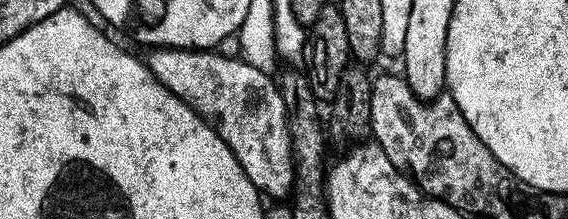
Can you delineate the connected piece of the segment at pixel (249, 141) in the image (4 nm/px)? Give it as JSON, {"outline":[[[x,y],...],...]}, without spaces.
{"outline":[[[154,47],[147,63],[151,74],[167,90],[171,90],[185,104],[190,104],[199,115],[210,122],[215,121],[215,129],[227,142],[235,154],[239,166],[247,174],[258,192],[269,198],[285,198],[293,191],[293,151],[287,126],[285,103],[278,81],[270,73],[255,70],[247,61],[240,58],[232,60],[229,56],[220,56],[217,50],[190,50],[187,48]]]}

